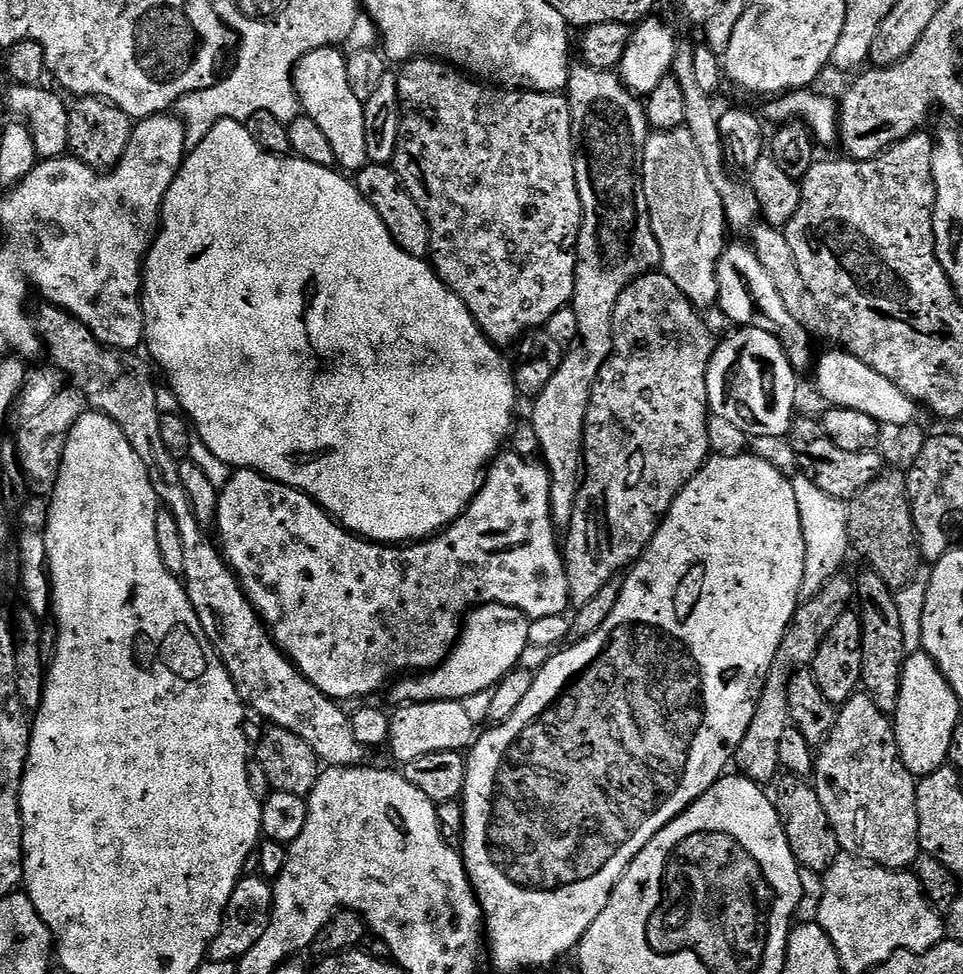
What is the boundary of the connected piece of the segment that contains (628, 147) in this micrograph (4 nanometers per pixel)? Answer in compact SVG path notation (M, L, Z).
M573 67L569 71L566 89L572 115L572 135L576 141L576 185L584 211L576 243L576 281L570 305L574 314L578 314L578 339L565 351L564 361L550 382L531 401L530 413L534 434L538 434L540 443L539 455L550 474L552 523L560 530L567 529L570 518L574 518L574 502L584 478L586 414L588 407L592 405L594 382L599 380L602 366L612 353L612 315L618 302L618 294L622 294L622 290L626 290L630 282L661 267L660 247L650 226L646 194L640 184L638 171L644 144L650 135L644 105L629 91L615 71L579 67Z

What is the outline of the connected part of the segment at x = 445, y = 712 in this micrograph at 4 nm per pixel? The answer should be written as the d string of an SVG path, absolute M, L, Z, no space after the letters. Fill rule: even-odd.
M427 700L421 704L405 704L395 711L391 713L390 738L386 748L392 751L400 766L439 751L463 753L471 749L478 735L477 724L470 722L466 706L458 700Z

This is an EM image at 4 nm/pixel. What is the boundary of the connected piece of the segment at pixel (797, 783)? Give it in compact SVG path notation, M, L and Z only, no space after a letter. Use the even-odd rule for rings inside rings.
M791 774L783 776L777 781L778 794L774 796L774 803L787 841L790 842L791 852L795 856L796 863L803 869L819 875L826 874L842 854L837 835L829 824L829 818L826 816L815 787L803 777Z

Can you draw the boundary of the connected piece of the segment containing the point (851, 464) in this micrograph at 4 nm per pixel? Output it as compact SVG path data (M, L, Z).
M797 417L788 433L788 441L800 466L799 471L822 492L843 502L850 502L869 484L875 481L885 469L886 463L879 453L870 451L841 450L831 442L819 419Z

